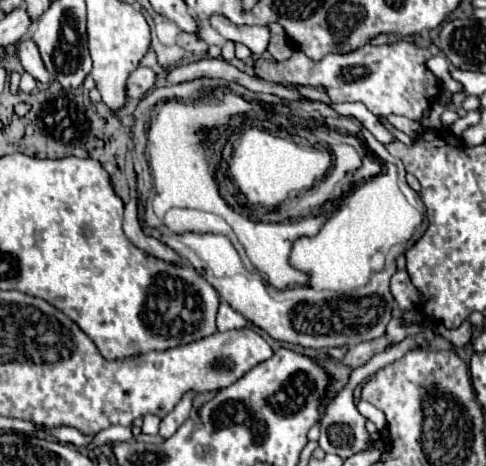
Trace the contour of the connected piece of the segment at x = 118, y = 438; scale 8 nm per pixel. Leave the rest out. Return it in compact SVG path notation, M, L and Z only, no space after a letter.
M138 418L134 421L131 427L121 427L121 425L111 425L109 429L105 429L105 431L101 431L101 433L97 433L95 437L93 437L93 441L89 443L89 445L85 445L85 449L95 449L95 447L99 447L99 445L103 445L103 443L127 443L127 441L131 441L133 439L132 428L134 426L141 427L143 423L142 418Z

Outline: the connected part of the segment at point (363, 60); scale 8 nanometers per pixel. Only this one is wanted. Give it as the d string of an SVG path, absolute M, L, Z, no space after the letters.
M399 41L399 45L371 47L363 45L349 53L329 53L321 61L309 59L303 51L295 49L285 61L259 57L255 61L255 75L267 81L287 85L309 85L325 89L331 101L359 101L373 115L403 115L409 119L421 119L425 107L439 93L435 75L425 67L425 51Z

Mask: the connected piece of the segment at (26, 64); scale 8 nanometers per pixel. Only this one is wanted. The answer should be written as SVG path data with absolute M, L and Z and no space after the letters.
M21 39L19 41L19 59L21 59L23 69L31 77L35 77L41 83L47 83L49 81L49 73L47 73L45 65L43 65L43 61L39 57L39 51L37 51L35 41L31 41L31 39Z

